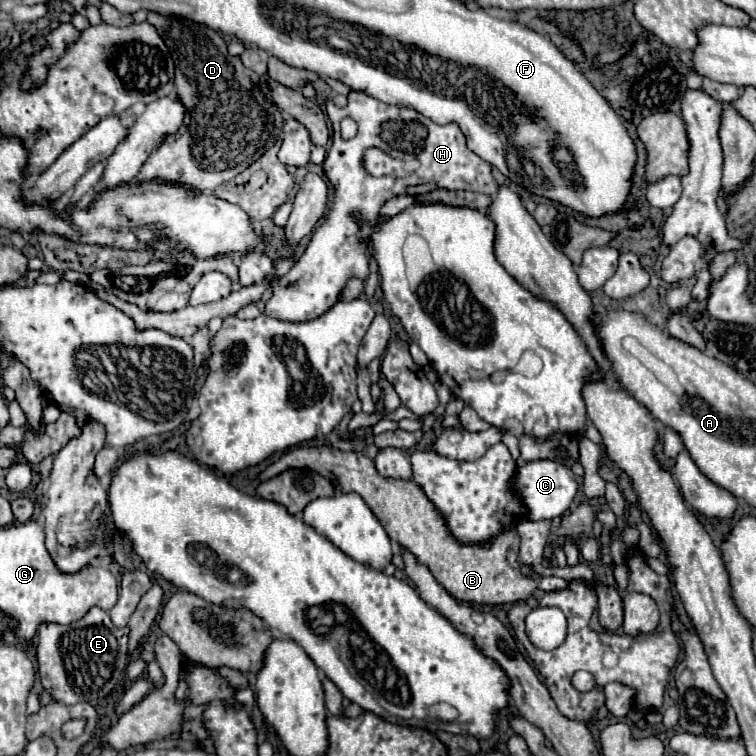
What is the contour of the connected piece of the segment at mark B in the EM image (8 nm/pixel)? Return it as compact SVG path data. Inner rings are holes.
M324 444L324 446L298 446L294 450L288 450L282 458L278 458L276 462L272 462L266 470L260 472L260 480L270 480L272 476L278 476L280 472L286 472L288 468L308 468L324 478L328 478L334 488L338 492L356 492L362 496L362 500L368 504L368 508L374 512L374 516L378 518L378 522L384 526L384 530L388 532L388 536L392 538L392 542L400 544L402 548L406 548L408 552L412 552L418 562L426 564L430 568L430 572L434 574L434 578L460 602L478 602L478 604L514 604L514 602L522 602L528 600L532 596L532 592L536 590L534 578L526 576L520 568L518 562L518 548L520 548L520 536L516 526L512 528L504 528L500 532L500 536L492 538L488 544L460 544L460 540L456 540L456 536L452 536L452 530L448 528L448 522L444 520L444 516L440 516L440 510L436 508L436 504L432 504L432 500L428 500L428 496L424 496L424 490L412 482L412 480L392 480L392 478L384 478L378 474L374 462L364 456L362 452L340 452L334 450L332 446Z

